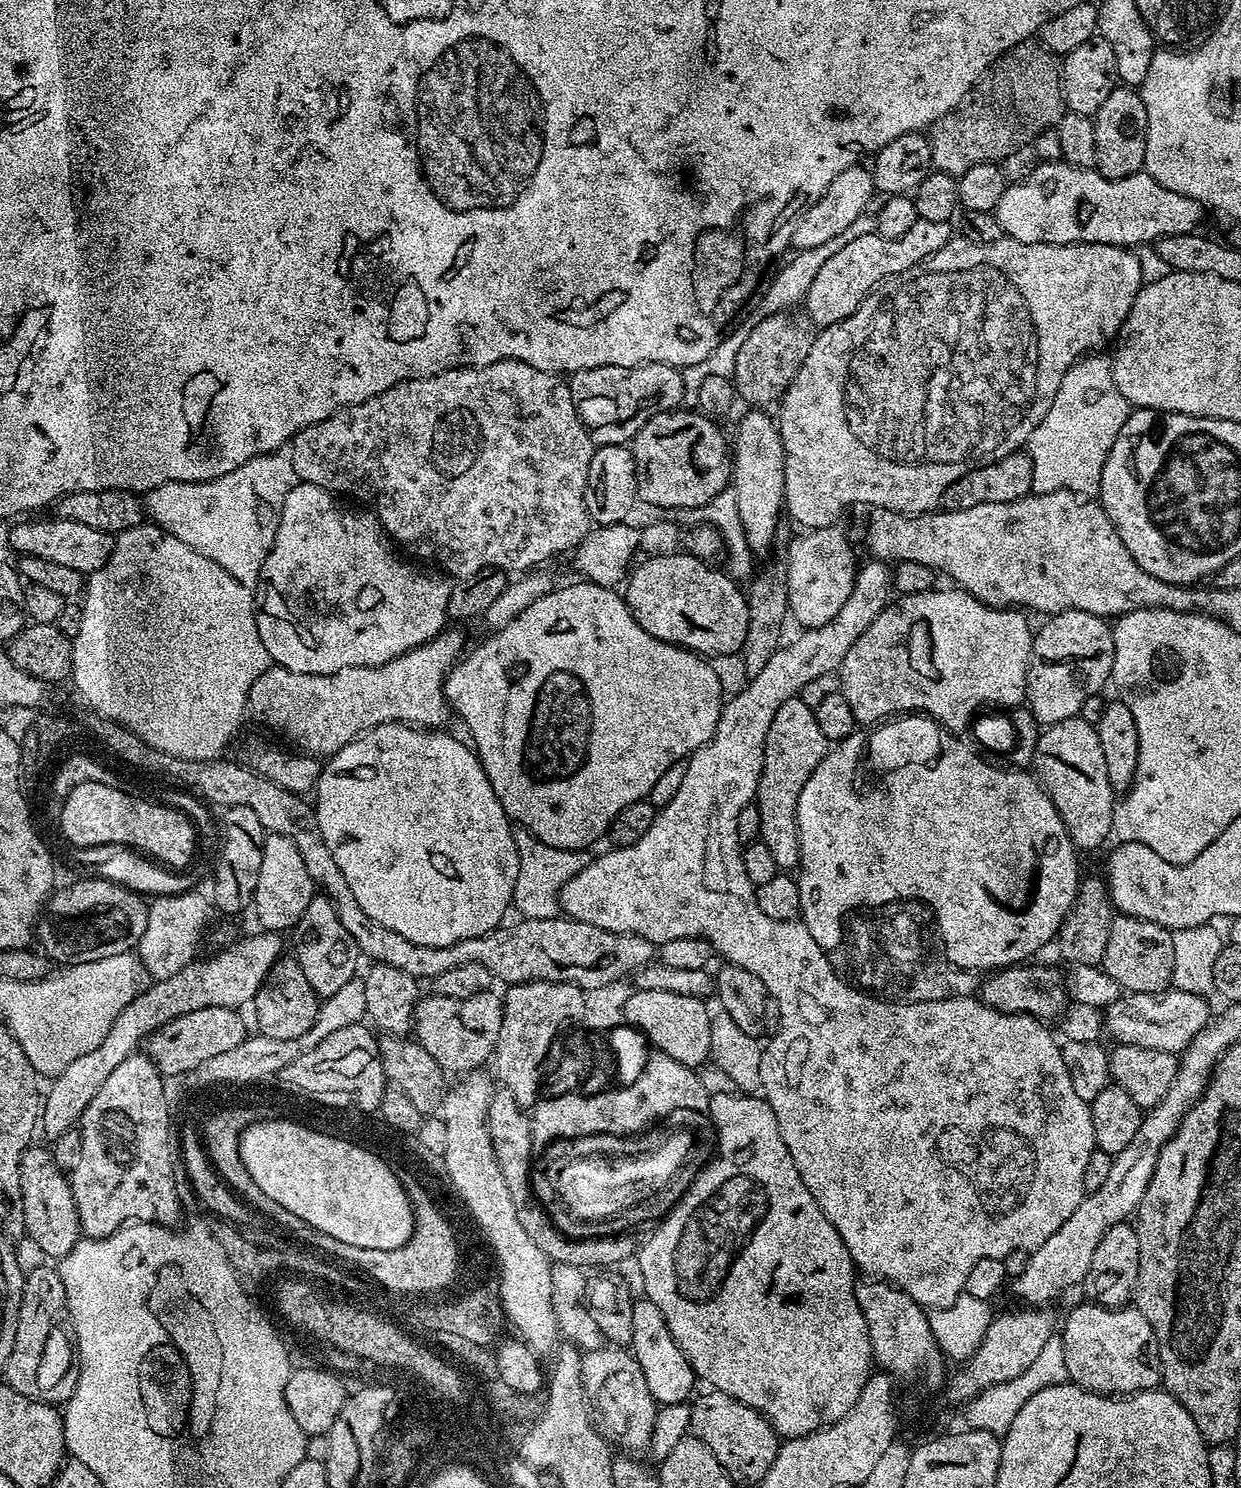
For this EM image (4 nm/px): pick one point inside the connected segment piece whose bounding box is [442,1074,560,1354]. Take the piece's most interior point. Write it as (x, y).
(524, 1290)

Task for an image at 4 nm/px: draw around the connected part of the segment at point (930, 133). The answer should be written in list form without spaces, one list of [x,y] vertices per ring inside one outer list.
[[[1035,39],[1023,40],[1010,51],[997,56],[995,62],[984,72],[982,83],[973,87],[964,103],[950,109],[927,129],[926,135],[932,155],[933,169],[958,178],[966,174],[970,166],[1002,161],[1006,158],[1006,154],[1014,154],[1014,150],[1031,144],[1036,136],[1055,129],[1065,111],[1064,95],[1060,92],[1060,66],[1061,61],[1056,53]]]

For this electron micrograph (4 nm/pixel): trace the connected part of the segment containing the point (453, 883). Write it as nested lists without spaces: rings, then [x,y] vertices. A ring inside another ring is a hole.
[[[383,724],[371,728],[356,740],[352,740],[342,750],[327,757],[320,769],[320,777],[314,789],[314,807],[318,818],[318,830],[322,830],[322,838],[326,838],[326,846],[330,846],[330,854],[334,854],[334,862],[338,862],[338,870],[346,878],[350,891],[354,893],[358,906],[374,918],[386,930],[394,930],[408,938],[418,946],[441,948],[454,942],[462,942],[466,938],[478,938],[501,927],[508,908],[513,907],[512,895],[514,882],[518,882],[518,846],[514,825],[509,820],[506,810],[502,810],[502,802],[498,802],[498,794],[494,794],[494,786],[490,786],[490,778],[486,778],[486,770],[469,745],[454,742],[454,738],[444,730],[413,728],[407,724]]]

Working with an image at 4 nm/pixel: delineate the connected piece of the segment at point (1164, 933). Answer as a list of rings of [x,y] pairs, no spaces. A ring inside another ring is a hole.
[[[1113,915],[1102,967],[1106,974],[1110,974],[1110,978],[1114,978],[1114,982],[1118,982],[1118,986],[1125,993],[1166,992],[1172,983],[1175,970],[1172,932],[1142,918]]]

